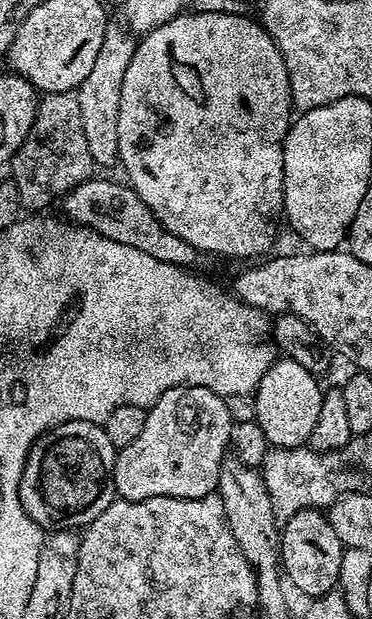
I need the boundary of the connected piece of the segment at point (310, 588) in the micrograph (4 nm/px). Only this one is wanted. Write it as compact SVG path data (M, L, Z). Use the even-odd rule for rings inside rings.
M302 509L281 526L280 568L285 580L291 586L294 584L306 599L317 598L336 589L343 550L344 546L323 510Z

